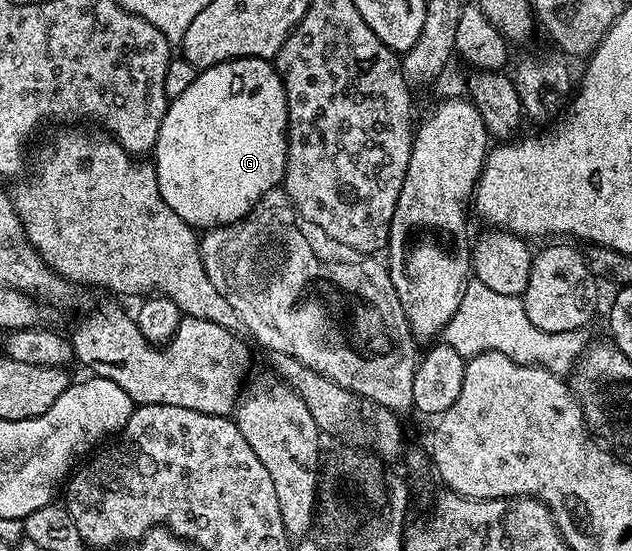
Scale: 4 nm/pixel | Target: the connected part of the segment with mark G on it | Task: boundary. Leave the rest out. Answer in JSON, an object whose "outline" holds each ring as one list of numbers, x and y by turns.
{"outline":[[233,58,231,62,221,62,207,70,199,70,196,80,192,80,192,85,187,90,180,92,180,96,169,99,164,120,160,124,160,136,156,136,156,144,152,151,152,165,160,184,160,196,164,196,164,204,168,204,168,208,172,208,172,212,176,212,180,220,195,228,227,226,240,221,269,190,277,190,283,185,286,177,287,120,286,89,277,69,267,59]]}

